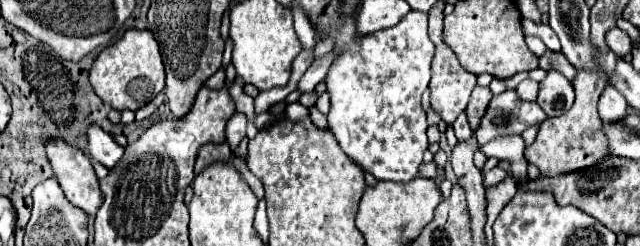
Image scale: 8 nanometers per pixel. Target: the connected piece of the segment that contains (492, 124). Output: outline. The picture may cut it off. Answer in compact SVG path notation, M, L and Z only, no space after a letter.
M504 91L490 101L488 113L476 131L478 145L484 145L496 137L520 135L524 129L542 123L544 119L546 113L538 107L538 103L522 101L514 91Z

